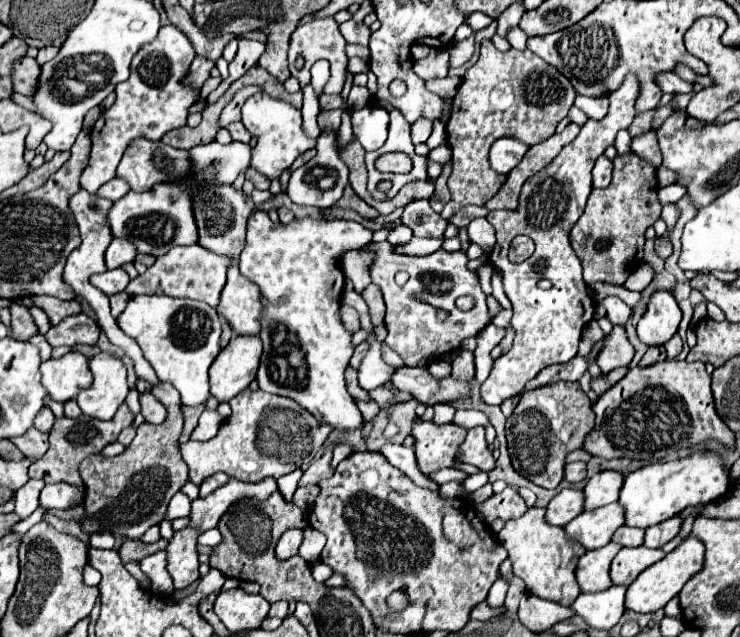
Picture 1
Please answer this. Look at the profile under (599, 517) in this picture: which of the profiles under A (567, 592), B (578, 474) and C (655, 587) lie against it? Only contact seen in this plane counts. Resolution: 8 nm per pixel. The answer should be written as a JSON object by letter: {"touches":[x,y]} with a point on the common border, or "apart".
{"A":{"touches":[574,539]},"B":"apart","C":"apart"}

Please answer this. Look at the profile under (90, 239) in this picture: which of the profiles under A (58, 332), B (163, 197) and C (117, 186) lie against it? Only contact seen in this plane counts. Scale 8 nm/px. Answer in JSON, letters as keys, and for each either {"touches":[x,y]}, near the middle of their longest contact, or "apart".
{"A":{"touches":[98,325]},"B":{"touches":[108,221]},"C":{"touches":[105,197]}}

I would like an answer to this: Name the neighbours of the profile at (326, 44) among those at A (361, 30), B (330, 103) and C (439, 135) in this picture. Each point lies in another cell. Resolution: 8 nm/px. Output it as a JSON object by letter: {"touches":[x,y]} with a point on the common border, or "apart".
{"A":{"touches":[342,35]},"B":{"touches":[331,94]},"C":"apart"}

